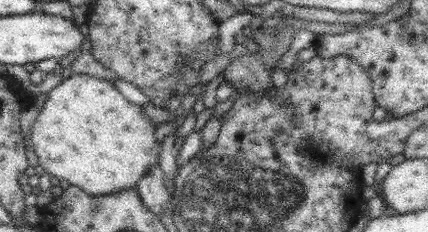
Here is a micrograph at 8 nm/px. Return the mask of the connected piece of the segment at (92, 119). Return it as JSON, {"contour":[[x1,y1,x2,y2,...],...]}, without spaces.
{"contour":[[71,74,69,77,63,78,60,84,47,92,44,105,39,110,40,113,38,117,36,117,36,120,31,123,30,132,28,132,30,142,32,142,32,150,34,150,34,154,39,158,39,165,42,166,48,174,55,176,59,180,67,180,71,185,81,188,89,195,107,195,124,189,134,188,141,179,141,176,159,162,158,156,161,152,162,144,158,145,158,141,156,141,154,137,154,132,157,129,156,125,154,125,148,117,144,117,140,105,135,105,128,101,109,80,100,79,87,74]]}

